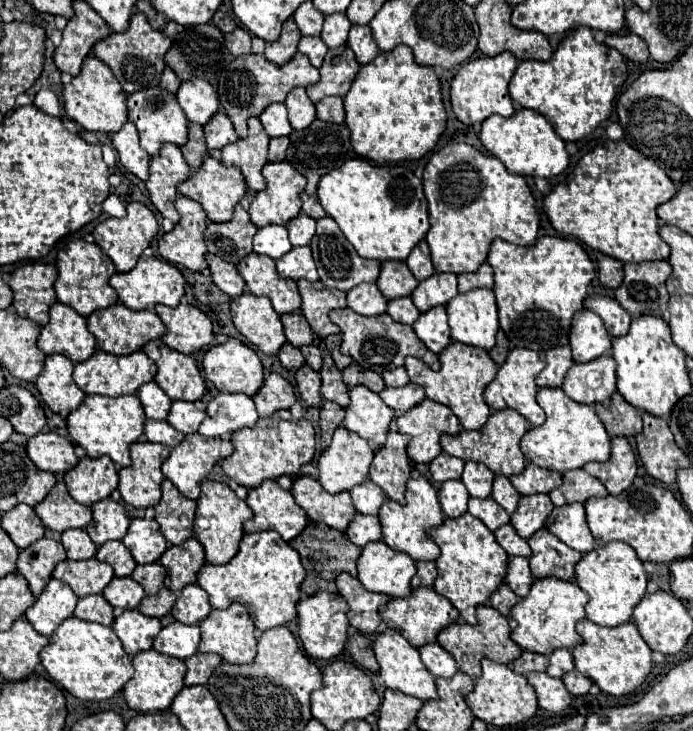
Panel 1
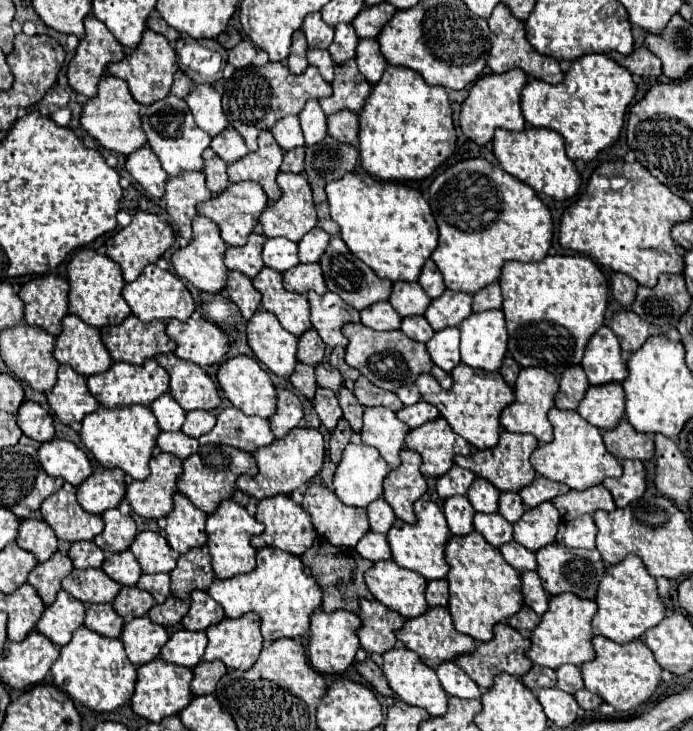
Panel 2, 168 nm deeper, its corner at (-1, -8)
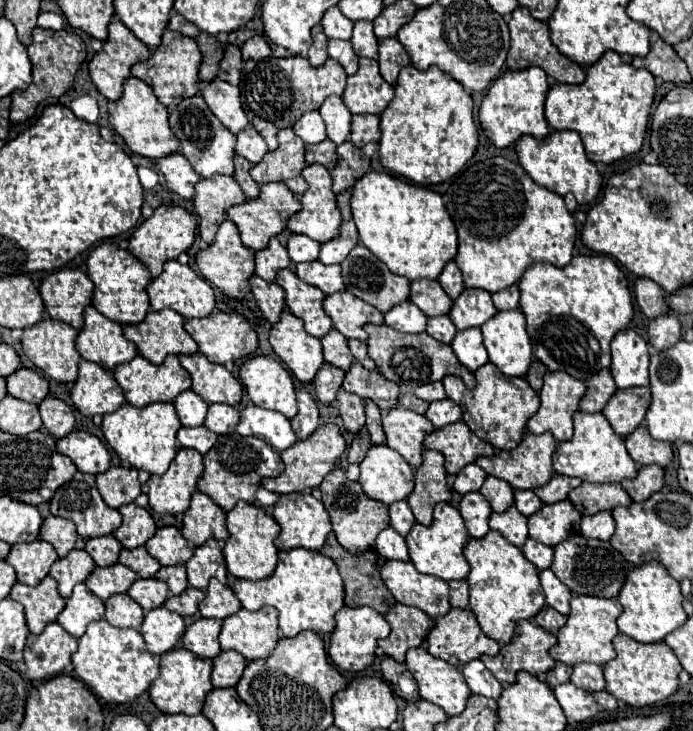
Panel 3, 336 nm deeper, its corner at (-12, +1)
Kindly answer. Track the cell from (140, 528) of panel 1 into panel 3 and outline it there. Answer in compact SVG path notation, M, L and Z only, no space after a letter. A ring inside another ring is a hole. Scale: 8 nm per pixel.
M174 526L158 528L156 534L146 542L146 548L162 566L184 564L190 560L192 552L194 552L194 548L190 548L188 540L184 540L180 530Z

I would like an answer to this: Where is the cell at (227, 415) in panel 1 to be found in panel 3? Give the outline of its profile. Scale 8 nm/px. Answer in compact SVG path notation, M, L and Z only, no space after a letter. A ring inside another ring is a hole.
M248 404L242 410L236 432L240 436L256 436L256 438L268 442L278 452L294 446L298 440L290 426L290 420L286 416L280 416L278 412L272 412L272 410L258 408L254 404Z

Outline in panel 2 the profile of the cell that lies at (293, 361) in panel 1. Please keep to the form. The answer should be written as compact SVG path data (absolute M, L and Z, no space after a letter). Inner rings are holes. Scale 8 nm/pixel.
M297 363L297 367L295 367L295 371L291 373L289 381L291 381L291 385L293 385L301 395L305 395L307 399L313 397L313 389L317 387L313 367L303 365L303 363Z

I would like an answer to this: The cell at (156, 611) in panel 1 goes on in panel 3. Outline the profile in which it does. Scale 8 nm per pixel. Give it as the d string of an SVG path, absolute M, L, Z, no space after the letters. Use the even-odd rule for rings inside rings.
M188 586L182 594L170 596L164 606L172 612L178 612L180 616L192 616L192 614L196 614L202 600L204 600L204 592L198 590L198 588Z

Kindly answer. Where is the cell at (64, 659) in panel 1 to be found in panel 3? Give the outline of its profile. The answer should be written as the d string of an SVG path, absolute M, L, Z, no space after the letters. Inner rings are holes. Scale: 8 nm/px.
M106 620L88 624L86 634L78 640L78 650L72 656L76 676L100 698L114 704L124 704L138 698L158 678L158 660L146 650L138 630L120 630Z

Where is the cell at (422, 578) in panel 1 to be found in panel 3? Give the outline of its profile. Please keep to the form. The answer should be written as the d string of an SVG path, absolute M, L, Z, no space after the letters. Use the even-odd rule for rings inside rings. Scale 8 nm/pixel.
M452 580L448 582L450 586L450 604L452 608L462 608L466 610L468 608L468 582L466 580Z

